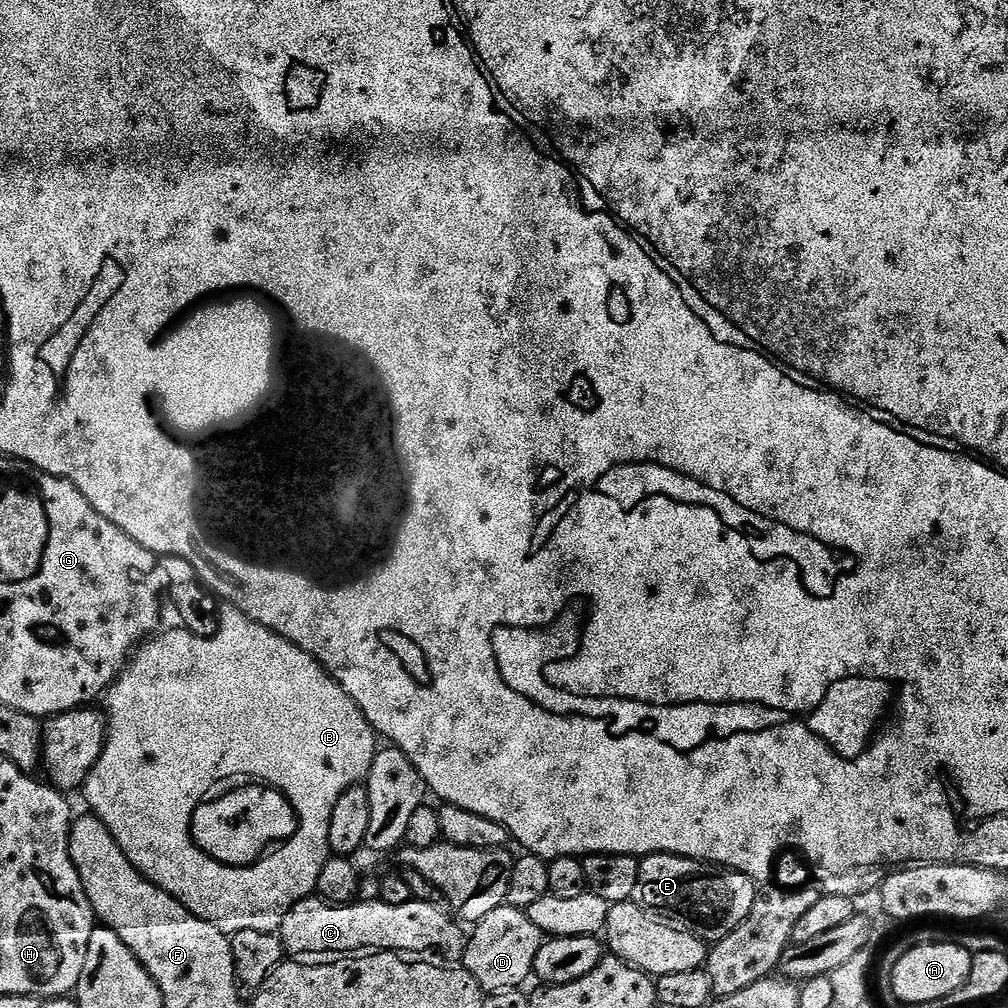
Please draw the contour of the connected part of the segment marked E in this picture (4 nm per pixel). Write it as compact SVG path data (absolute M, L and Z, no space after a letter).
M657 854L645 856L640 860L638 886L635 903L645 908L649 914L666 924L673 924L686 934L694 934L705 942L715 942L726 938L750 914L758 895L757 881L732 868L721 868L715 864L705 864L703 860L688 860L684 856L666 856Z

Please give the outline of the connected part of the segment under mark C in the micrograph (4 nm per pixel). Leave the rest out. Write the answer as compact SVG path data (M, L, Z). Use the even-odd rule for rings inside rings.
M309 898L295 904L278 933L284 943L285 957L293 964L306 966L333 964L374 952L393 952L403 956L408 964L439 968L456 966L463 961L465 929L443 907L435 908L435 903L415 899L406 902L406 906L386 906L379 898L363 900L339 905Z

